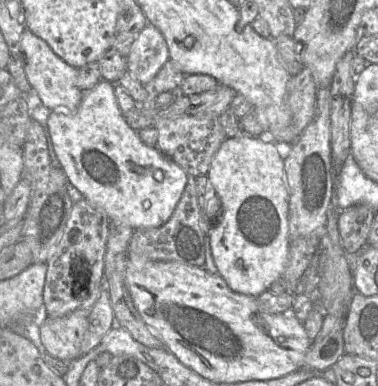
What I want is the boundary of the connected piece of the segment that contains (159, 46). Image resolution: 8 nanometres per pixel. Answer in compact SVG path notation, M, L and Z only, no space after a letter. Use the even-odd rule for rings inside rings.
M147 24L137 35L126 57L129 73L142 85L150 82L166 61L169 50L162 33Z

